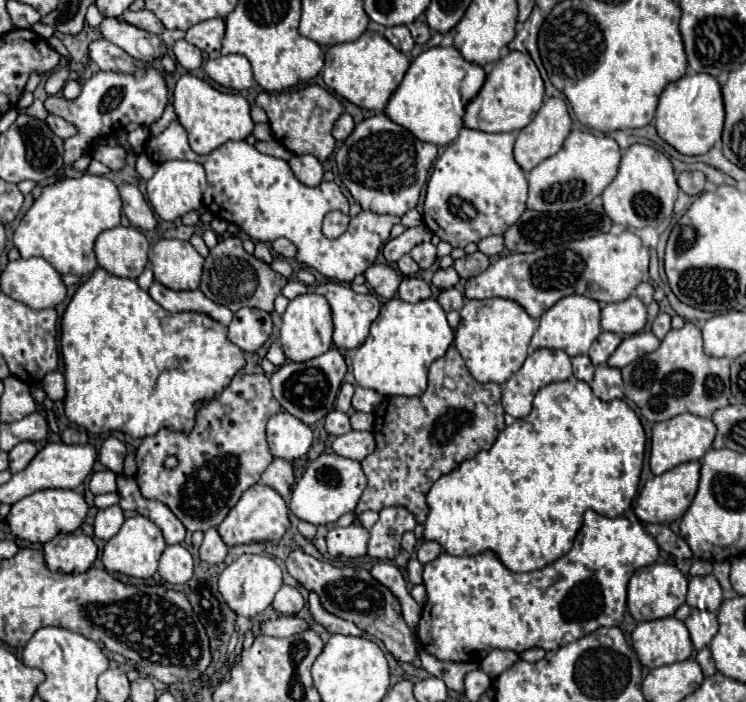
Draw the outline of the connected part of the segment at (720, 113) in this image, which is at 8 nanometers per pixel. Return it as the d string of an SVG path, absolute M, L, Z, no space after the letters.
M708 73L686 75L670 83L660 95L656 109L656 131L660 139L682 155L700 155L720 141L724 127L724 103L718 81Z

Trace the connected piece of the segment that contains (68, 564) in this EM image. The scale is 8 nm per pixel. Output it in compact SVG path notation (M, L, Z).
M60 535L44 543L44 563L54 573L82 573L96 561L98 547L88 535Z

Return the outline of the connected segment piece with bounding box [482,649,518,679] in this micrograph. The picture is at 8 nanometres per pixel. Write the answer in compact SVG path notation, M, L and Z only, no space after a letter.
M496 649L486 659L482 659L482 665L488 665L488 675L490 677L494 675L492 679L496 679L496 675L504 673L516 661L518 661L518 655L514 651L500 651L500 649Z

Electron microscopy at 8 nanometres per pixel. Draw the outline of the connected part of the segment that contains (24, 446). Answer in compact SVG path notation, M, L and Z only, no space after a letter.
M24 441L24 443L18 443L8 455L10 455L10 471L12 473L18 473L22 471L32 459L34 455L38 453L36 445L32 441Z

